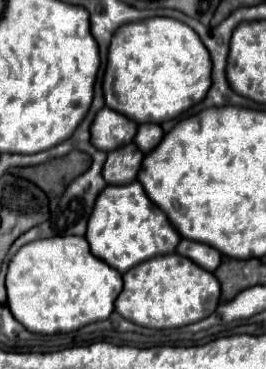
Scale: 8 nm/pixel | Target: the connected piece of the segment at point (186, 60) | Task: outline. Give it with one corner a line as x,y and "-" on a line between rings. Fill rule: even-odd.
151,17
151,19
143,19
143,21
135,21
135,23
129,23
129,25
123,25
119,27
119,31
115,31
113,39
111,39
111,45
109,45
109,61
107,61
107,69
105,69
105,77
103,77
103,93
105,93
105,103
109,109
117,111
117,113
123,113
125,117
133,119
135,123
163,123
163,121
169,121
169,119
175,119
183,113
187,113
193,105
201,103
203,97
207,95
209,87
211,87
211,57
209,57
209,51
207,47
203,47
203,41
199,39
199,35
195,35
195,31
191,31
189,25
177,21
177,19
171,19
171,17

